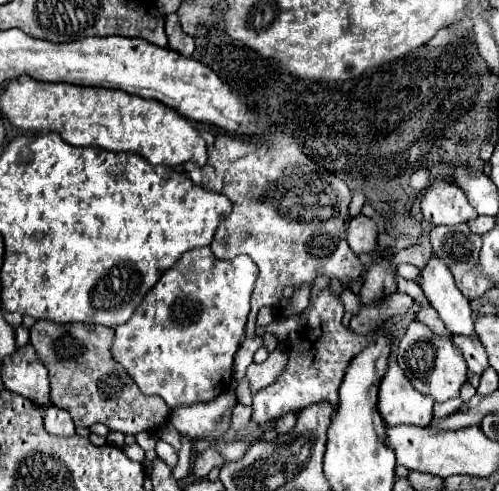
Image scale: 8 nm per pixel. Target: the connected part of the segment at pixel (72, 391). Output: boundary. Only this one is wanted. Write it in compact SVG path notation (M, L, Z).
M44 319L30 327L30 343L50 375L50 403L66 409L76 427L104 423L110 431L120 431L124 435L154 431L168 419L170 407L162 397L144 395L126 369L112 359L112 339L114 331L102 325L62 325Z

